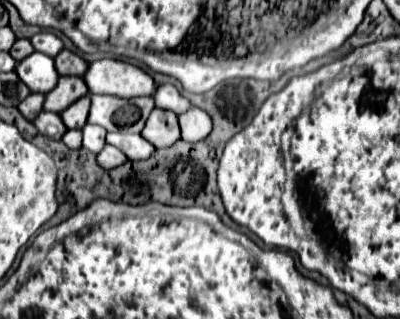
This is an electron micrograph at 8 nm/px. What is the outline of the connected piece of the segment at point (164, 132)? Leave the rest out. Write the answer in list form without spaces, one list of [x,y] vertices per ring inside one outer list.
[[[154,109],[140,133],[144,139],[148,139],[156,149],[168,147],[174,141],[180,139],[180,127],[176,113],[166,109]]]

